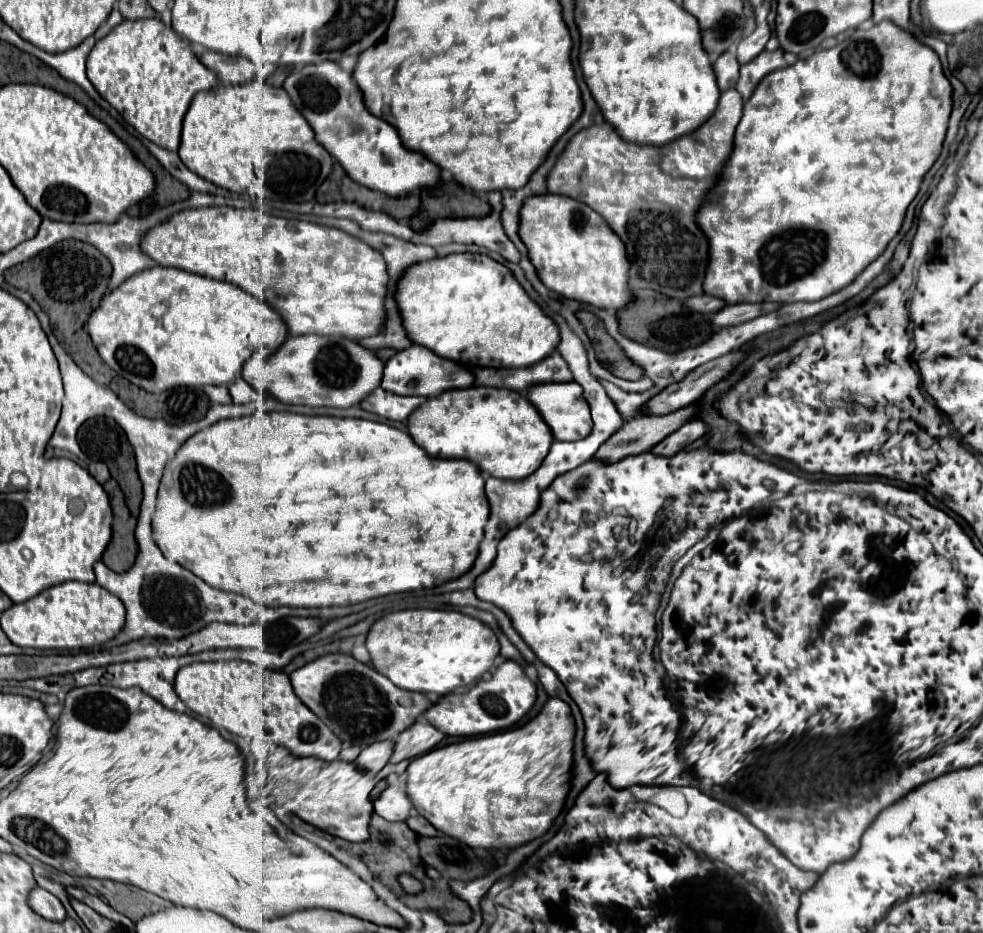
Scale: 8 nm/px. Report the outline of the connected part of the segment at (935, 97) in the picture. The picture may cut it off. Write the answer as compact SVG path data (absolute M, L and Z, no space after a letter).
M892 22L874 24L868 32L854 30L842 44L814 52L808 58L798 60L794 66L770 72L756 86L750 100L744 104L744 114L738 124L738 138L734 134L734 150L726 162L718 188L712 190L708 202L700 208L698 226L710 240L710 264L704 276L704 292L722 298L728 304L738 302L812 302L826 298L844 286L848 286L856 274L864 270L872 260L876 260L888 242L896 236L906 216L908 204L916 198L924 174L938 160L942 150L942 140L946 136L948 114L952 110L952 86L942 72L938 54L914 38L908 30L894 26Z

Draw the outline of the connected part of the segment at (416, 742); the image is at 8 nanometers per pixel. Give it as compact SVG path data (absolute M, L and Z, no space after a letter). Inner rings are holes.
M418 720L396 738L390 764L398 764L402 760L412 760L416 756L422 756L430 752L442 738L444 734L440 730L436 730L424 720Z

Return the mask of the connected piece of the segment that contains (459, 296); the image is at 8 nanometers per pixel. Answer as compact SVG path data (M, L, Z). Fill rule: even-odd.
M452 254L414 264L398 282L396 302L404 318L404 328L414 344L426 346L434 354L442 354L442 358L462 362L470 368L476 364L488 368L530 368L548 358L560 342L556 322L526 294L504 264L484 254Z

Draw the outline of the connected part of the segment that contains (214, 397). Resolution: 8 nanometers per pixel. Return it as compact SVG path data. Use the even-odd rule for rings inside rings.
M204 386L204 390L210 396L212 404L230 404L232 402L226 386Z

